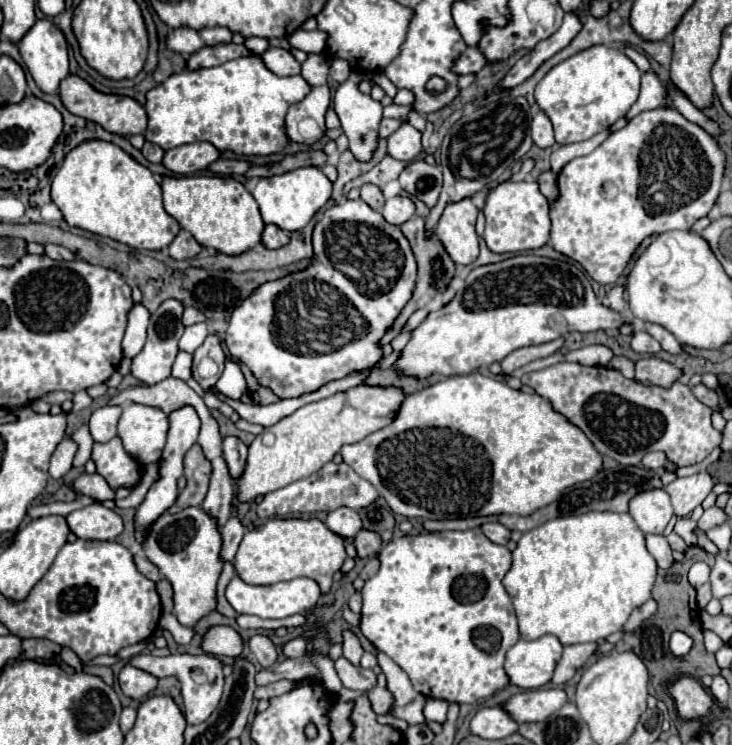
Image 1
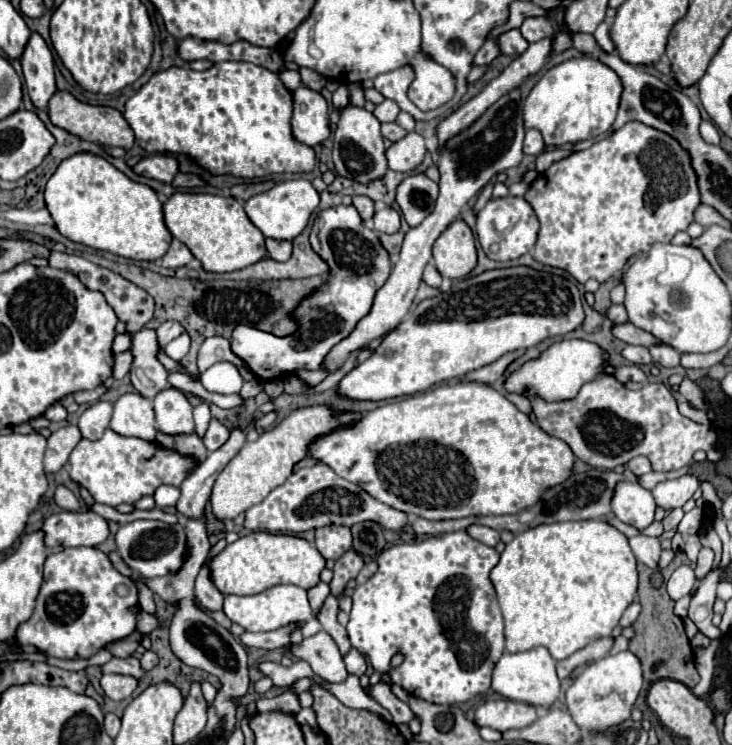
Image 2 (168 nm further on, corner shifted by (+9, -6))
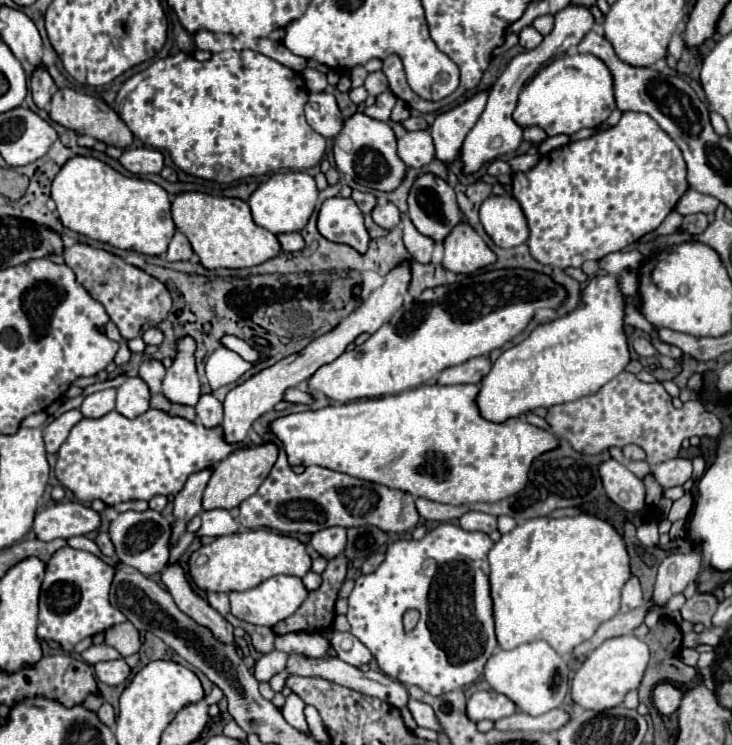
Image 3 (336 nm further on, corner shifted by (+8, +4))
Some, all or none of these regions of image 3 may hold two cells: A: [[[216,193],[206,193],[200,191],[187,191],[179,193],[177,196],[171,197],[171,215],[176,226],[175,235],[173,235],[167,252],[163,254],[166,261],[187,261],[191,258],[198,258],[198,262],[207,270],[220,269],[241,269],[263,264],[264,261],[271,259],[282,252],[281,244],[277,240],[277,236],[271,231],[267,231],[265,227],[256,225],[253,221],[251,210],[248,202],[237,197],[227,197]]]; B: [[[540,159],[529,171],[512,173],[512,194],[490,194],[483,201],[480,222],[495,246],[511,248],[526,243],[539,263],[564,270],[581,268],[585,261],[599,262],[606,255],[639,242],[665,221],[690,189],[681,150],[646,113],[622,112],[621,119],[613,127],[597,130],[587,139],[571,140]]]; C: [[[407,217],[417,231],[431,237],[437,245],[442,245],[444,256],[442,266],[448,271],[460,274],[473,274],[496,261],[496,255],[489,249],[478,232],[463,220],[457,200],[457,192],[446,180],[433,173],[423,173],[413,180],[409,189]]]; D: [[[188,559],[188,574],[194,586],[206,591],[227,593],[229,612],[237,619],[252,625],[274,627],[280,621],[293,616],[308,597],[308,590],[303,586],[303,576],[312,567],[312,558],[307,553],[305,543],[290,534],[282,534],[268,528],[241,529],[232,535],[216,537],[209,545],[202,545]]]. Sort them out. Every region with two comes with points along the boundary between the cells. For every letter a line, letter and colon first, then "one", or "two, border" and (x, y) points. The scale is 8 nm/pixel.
A: two, border (176, 230), (188, 240), (195, 256)
B: two, border (512, 193), (520, 204), (528, 227), (526, 242)
C: two, border (462, 218), (446, 234), (441, 244)
D: two, border (300, 578), (292, 574), (274, 574), (251, 588), (246, 590), (230, 590), (227, 593)

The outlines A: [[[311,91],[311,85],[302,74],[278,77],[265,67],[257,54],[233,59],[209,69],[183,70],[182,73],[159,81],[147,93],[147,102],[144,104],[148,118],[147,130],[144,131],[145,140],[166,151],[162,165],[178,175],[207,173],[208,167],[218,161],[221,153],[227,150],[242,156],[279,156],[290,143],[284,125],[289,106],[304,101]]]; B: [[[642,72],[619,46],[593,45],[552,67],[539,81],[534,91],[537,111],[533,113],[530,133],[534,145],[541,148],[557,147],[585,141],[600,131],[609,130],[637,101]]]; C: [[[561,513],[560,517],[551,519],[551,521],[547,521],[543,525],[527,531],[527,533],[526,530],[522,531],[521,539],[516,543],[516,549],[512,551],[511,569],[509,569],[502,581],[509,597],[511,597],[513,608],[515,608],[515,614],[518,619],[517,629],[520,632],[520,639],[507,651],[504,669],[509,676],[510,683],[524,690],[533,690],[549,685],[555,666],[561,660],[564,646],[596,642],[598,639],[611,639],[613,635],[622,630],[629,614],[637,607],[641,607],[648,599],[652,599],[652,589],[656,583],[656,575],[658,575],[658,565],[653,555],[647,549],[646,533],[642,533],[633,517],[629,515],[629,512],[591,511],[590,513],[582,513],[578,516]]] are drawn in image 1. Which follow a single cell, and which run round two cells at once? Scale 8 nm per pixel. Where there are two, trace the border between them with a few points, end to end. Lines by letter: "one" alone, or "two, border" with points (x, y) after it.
A: two, border (166, 151), (169, 148), (188, 142), (209, 140), (221, 152)
B: two, border (537, 109), (541, 109), (548, 116), (552, 125), (554, 141), (557, 145)
C: two, border (520, 638), (531, 640), (542, 634), (551, 633), (564, 645)

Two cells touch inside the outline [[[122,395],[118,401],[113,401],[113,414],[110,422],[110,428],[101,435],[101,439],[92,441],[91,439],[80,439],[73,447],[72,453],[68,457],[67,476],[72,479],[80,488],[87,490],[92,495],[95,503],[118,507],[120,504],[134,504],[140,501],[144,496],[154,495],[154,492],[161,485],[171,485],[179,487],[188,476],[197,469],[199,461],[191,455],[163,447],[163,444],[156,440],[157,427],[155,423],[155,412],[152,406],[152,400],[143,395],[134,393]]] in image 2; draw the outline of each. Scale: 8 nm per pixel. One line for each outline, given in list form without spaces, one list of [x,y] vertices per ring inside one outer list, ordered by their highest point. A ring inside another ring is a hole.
[[[132,390],[129,392],[118,401],[114,399],[110,428],[124,437],[156,440],[157,427],[152,400]]]
[[[109,428],[101,435],[101,439],[96,439],[96,441],[80,439],[76,447],[73,447],[67,464],[67,471],[70,469],[67,476],[80,488],[87,490],[95,503],[115,508],[120,504],[134,504],[144,496],[154,495],[154,492],[161,485],[174,485],[174,487],[180,488],[180,484],[197,469],[199,461],[191,455],[183,455],[174,449],[163,447],[163,444],[158,443],[157,440],[145,441],[140,437],[124,437],[124,435],[119,435],[112,428]]]

